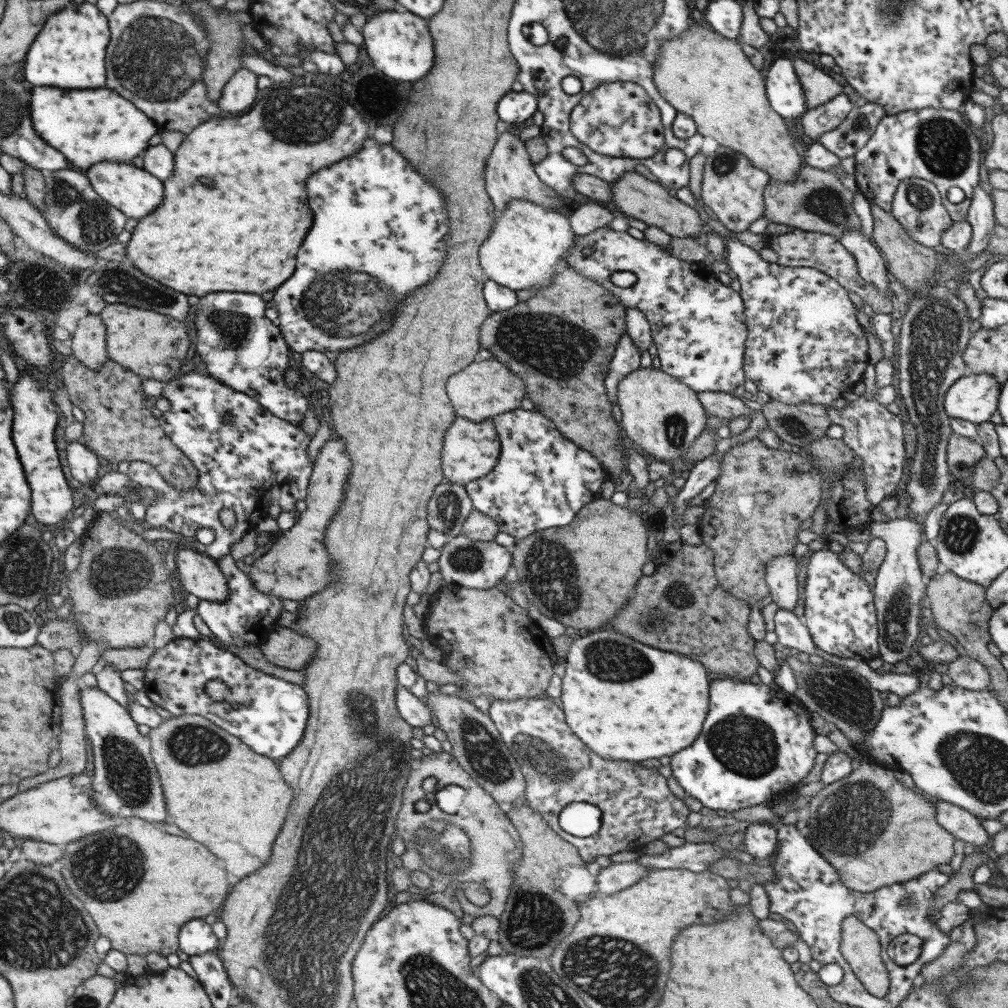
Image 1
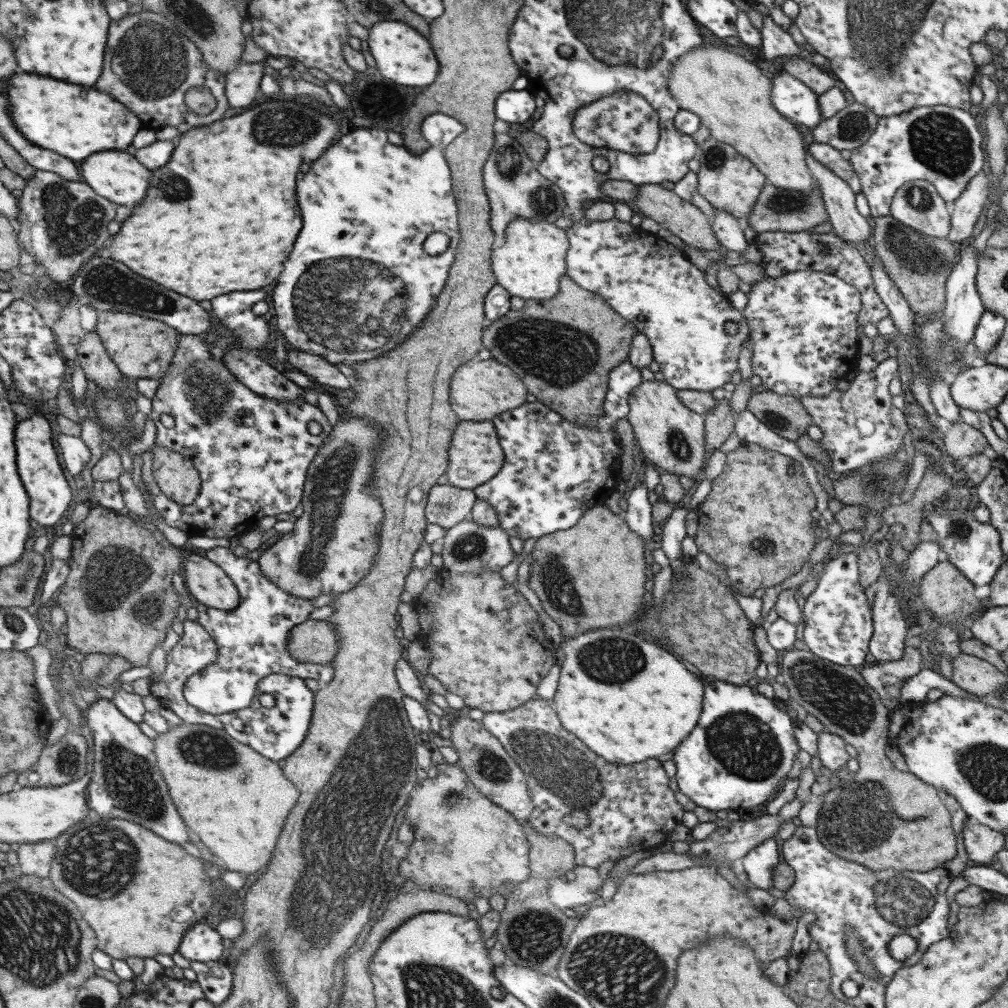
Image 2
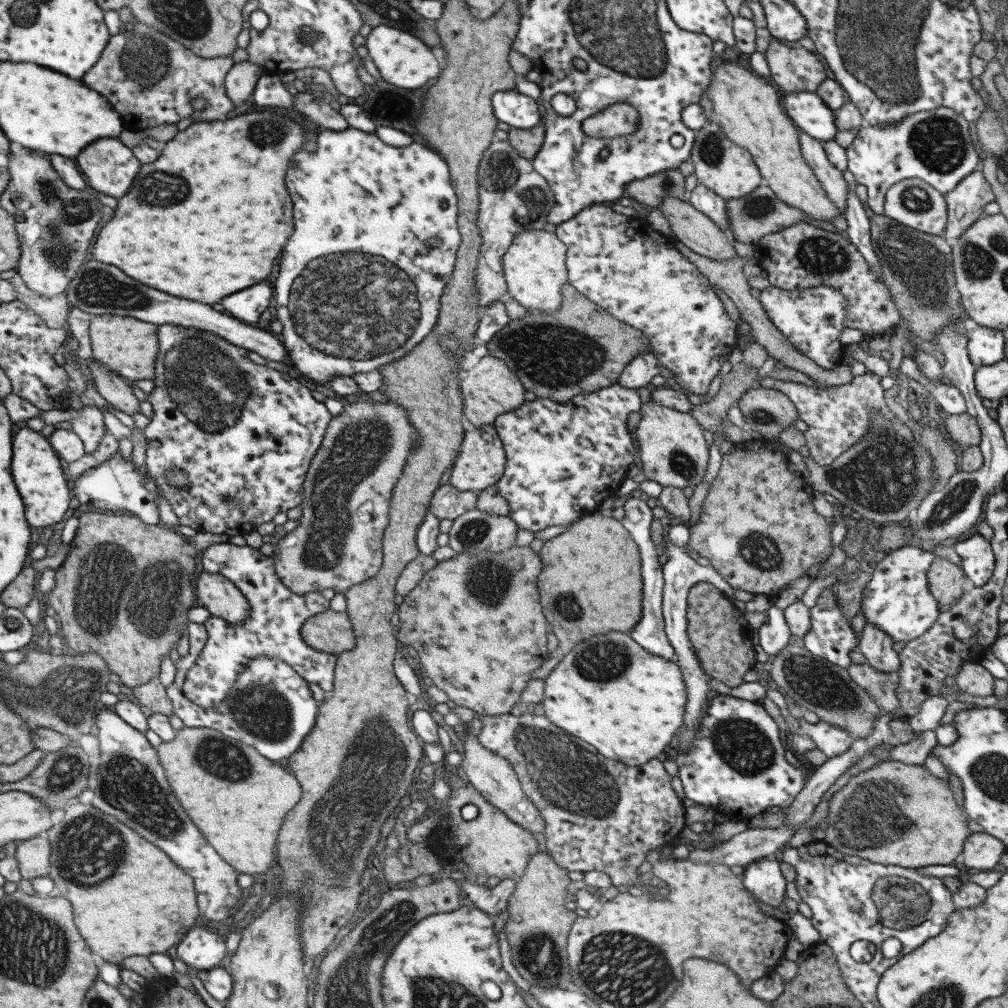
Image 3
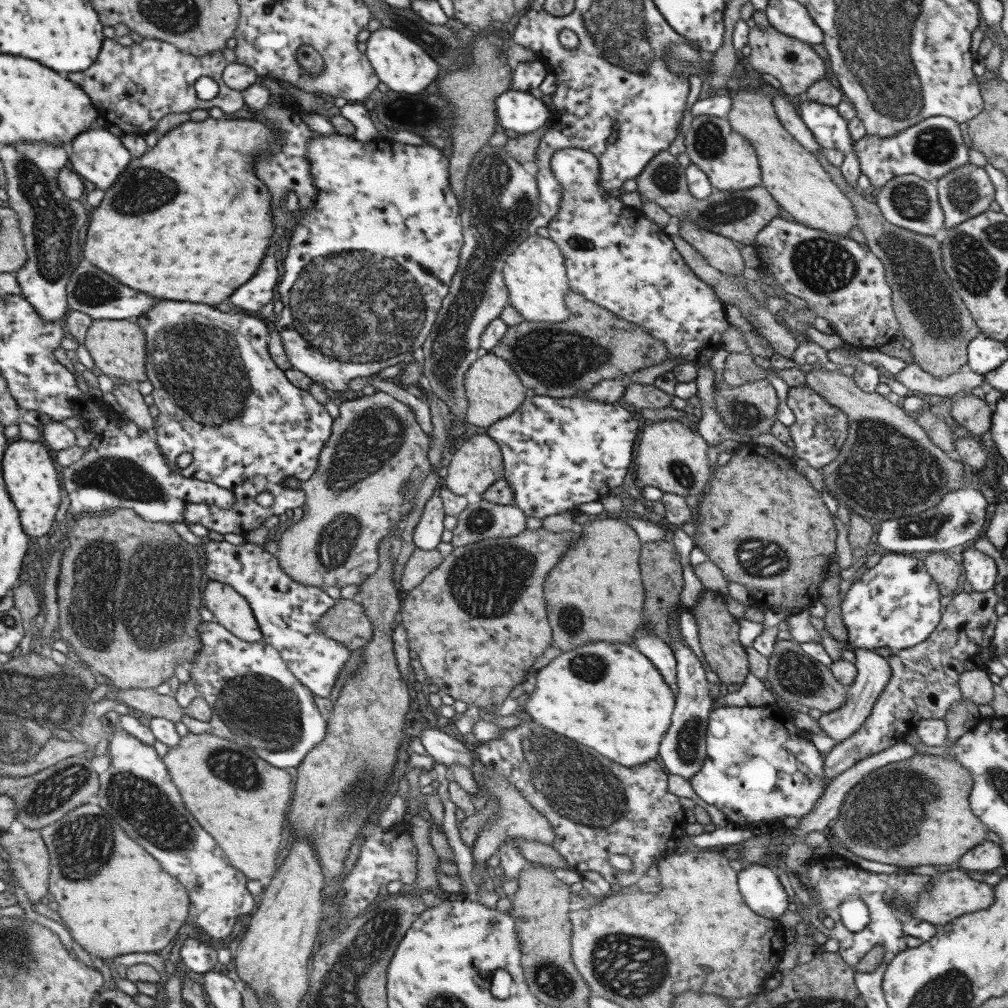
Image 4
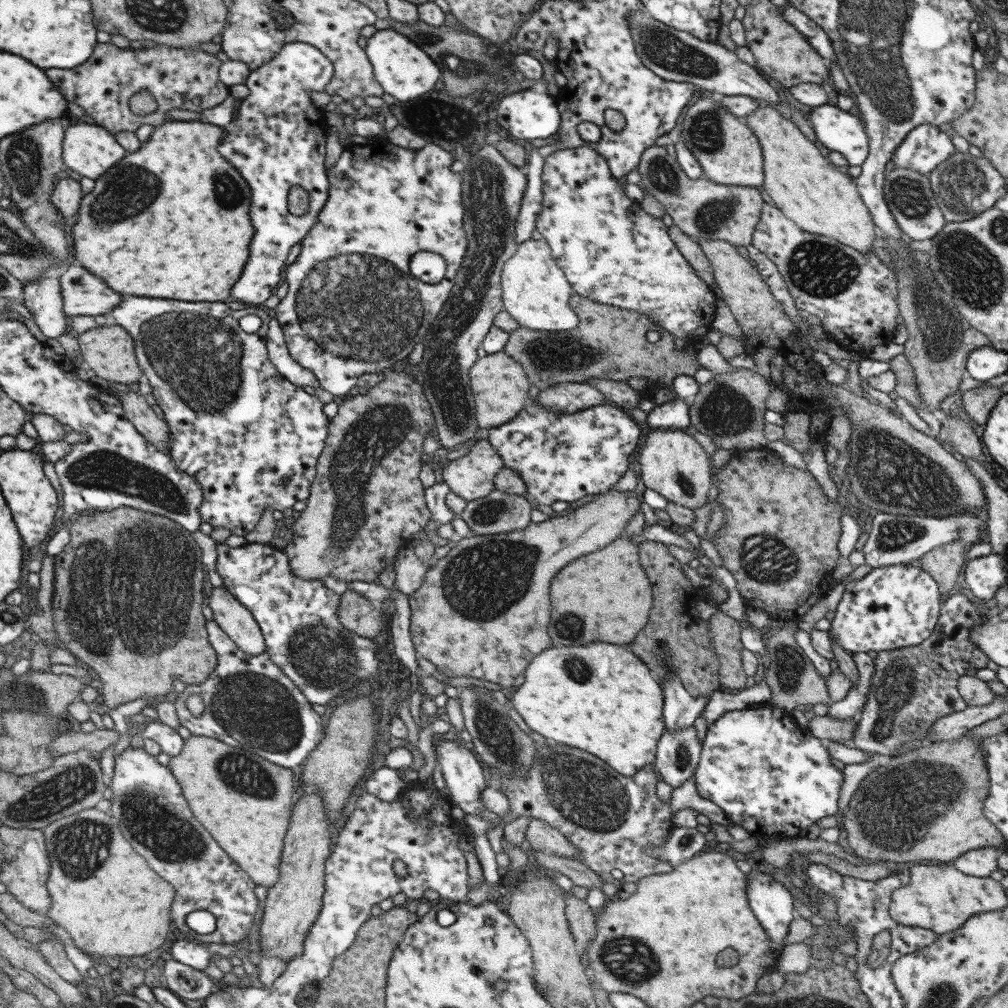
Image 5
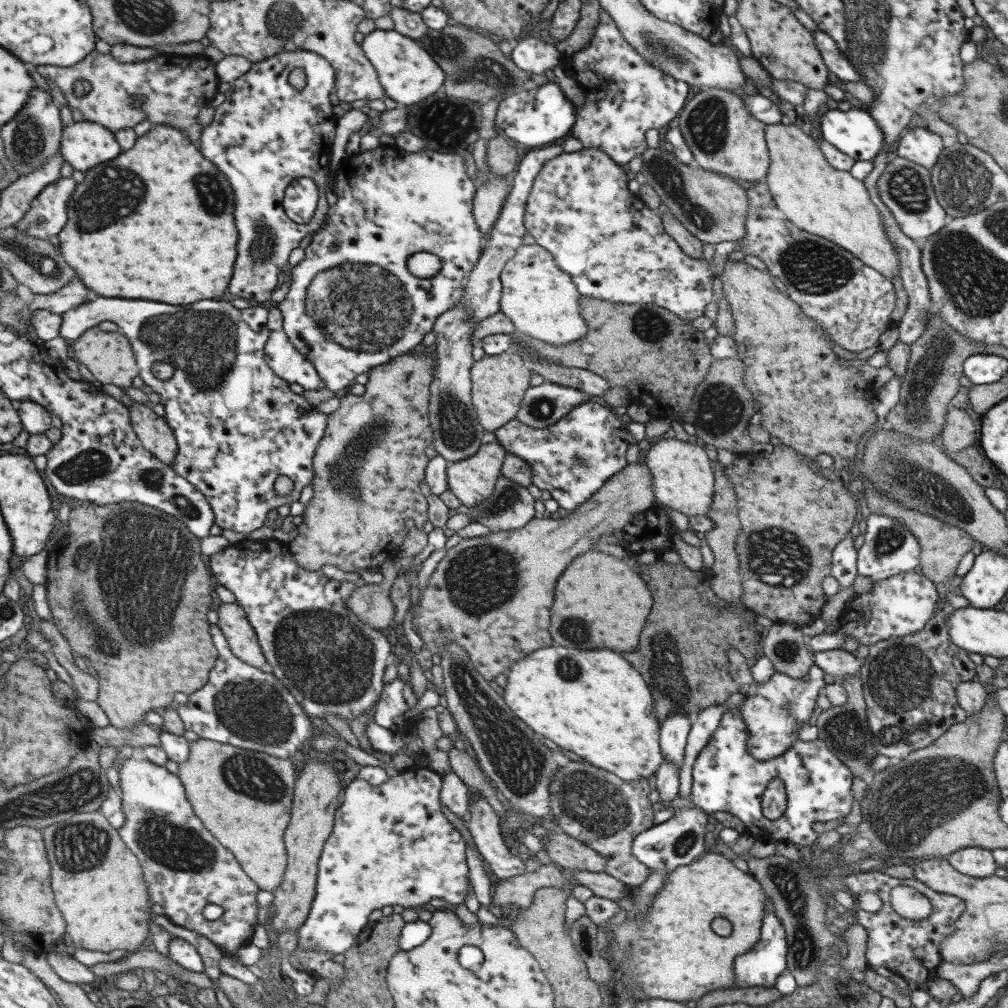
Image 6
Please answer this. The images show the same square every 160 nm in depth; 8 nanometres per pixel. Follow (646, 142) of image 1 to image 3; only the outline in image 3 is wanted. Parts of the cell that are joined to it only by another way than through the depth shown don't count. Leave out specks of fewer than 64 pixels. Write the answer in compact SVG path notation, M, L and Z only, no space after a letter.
M617 103L597 112L581 122L587 137L614 139L616 136L631 134L637 129L637 112L630 104Z

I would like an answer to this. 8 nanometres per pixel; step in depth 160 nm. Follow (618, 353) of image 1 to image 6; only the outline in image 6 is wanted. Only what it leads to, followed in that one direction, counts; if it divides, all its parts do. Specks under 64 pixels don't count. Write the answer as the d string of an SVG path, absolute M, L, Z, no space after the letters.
M578 404L557 422L538 432L511 419L496 431L493 442L531 467L531 483L567 513L585 504L615 473L625 467L625 450L632 442L626 423L601 404Z

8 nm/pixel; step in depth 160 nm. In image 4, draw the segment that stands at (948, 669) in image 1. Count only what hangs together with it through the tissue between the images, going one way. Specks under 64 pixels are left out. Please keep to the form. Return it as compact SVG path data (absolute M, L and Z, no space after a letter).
M971 669L968 671L958 671L958 689L963 699L973 702L973 704L988 704L993 698L991 681L987 677L988 673L984 669Z

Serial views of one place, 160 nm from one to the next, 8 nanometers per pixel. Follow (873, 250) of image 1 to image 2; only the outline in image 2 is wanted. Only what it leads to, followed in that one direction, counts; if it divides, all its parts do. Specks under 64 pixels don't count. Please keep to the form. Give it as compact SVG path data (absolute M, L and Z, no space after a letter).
M809 153L806 167L820 188L832 233L850 245L863 246L869 238L869 225L855 209L854 192L827 167L819 164Z

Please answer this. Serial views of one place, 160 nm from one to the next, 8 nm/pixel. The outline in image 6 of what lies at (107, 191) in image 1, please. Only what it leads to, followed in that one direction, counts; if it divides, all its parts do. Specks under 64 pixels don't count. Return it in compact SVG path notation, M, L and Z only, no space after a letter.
M81 119L72 122L62 132L61 158L75 170L82 173L96 164L113 160L121 147L113 133L100 124Z

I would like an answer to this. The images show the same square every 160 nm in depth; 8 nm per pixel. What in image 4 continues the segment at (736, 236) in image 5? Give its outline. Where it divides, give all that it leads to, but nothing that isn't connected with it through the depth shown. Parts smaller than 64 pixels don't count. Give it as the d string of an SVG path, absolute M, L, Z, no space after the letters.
M660 150L634 178L636 191L643 200L651 201L660 206L667 214L677 218L692 220L709 232L730 238L749 246L755 235L776 216L783 215L780 206L761 184L743 190L712 189L711 194L703 200L691 196L686 185L683 169L667 150Z

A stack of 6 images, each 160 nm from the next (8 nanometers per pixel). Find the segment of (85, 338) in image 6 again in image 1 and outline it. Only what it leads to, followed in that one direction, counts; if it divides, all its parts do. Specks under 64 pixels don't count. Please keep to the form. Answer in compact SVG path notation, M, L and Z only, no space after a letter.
M107 304L101 310L101 320L107 328L107 356L127 370L145 379L165 383L181 370L185 352L189 350L187 330L181 322L157 312L131 308L125 304Z

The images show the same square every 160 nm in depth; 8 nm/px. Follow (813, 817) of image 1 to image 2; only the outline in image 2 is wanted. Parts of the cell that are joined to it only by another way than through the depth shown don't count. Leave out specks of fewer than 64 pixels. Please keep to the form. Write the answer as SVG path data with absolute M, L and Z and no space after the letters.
M797 649L780 653L778 666L778 679L786 685L790 699L795 701L805 714L815 716L825 731L839 736L845 744L853 746L858 754L858 770L851 772L847 780L839 782L821 796L822 803L813 828L818 842L822 842L829 852L875 872L883 868L893 868L894 872L929 872L953 858L957 852L955 836L951 830L949 812L940 800L942 795L936 788L921 782L909 771L895 769L883 753L891 711L883 706L879 695L864 681L859 669L836 665L811 654L808 650Z

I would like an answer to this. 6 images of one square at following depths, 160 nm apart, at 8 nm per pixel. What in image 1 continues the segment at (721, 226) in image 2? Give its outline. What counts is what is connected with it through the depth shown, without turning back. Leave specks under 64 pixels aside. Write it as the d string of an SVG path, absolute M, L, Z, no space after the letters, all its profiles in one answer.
M724 239L727 251L725 262L739 281L738 293L744 306L744 378L751 380L757 390L765 392L770 400L783 404L807 402L829 407L839 397L850 397L853 384L862 380L868 362L867 341L861 325L855 319L856 309L847 297L848 290L814 268L769 264L760 258L758 251L741 244L737 239Z

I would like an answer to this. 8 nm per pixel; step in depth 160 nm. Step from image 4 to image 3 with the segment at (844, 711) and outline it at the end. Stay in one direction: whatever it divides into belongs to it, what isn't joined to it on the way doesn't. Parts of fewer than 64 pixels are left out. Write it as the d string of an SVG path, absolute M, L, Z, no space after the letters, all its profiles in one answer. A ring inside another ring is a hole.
M865 623L856 644L872 669L884 673L897 673L900 667L898 654L893 650L893 642L885 631L879 630L874 624ZM799 719L801 732L807 735L819 752L823 752L825 758L833 758L846 752L853 739L847 735L843 728L823 722L807 723L805 719Z

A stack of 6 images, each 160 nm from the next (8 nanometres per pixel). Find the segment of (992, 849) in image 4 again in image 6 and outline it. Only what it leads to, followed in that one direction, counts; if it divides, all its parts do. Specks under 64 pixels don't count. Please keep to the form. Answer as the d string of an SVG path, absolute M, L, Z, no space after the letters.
M967 847L947 856L948 863L961 874L973 878L993 875L999 868L993 860L990 850L979 847Z

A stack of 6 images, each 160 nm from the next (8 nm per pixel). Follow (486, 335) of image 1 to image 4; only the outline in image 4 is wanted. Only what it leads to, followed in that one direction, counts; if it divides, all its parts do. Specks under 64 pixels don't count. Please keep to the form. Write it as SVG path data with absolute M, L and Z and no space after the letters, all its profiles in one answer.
M569 290L564 296L564 303L569 311L567 320L564 320L563 322L527 322L523 320L519 324L508 326L505 329L503 336L500 336L499 342L493 349L489 349L487 352L506 360L507 364L510 364L513 372L518 376L521 384L526 389L529 388L529 390L533 390L535 395L550 396L555 397L556 399L570 397L575 395L577 392L582 392L582 390L593 388L600 380L614 379L615 377L620 377L627 373L631 374L641 368L655 366L655 364L661 363L669 356L662 341L653 338L650 334L647 334L638 324L627 322L617 316L611 316L611 312L603 312L604 308L595 308L596 304L587 304L587 302L590 301Z

